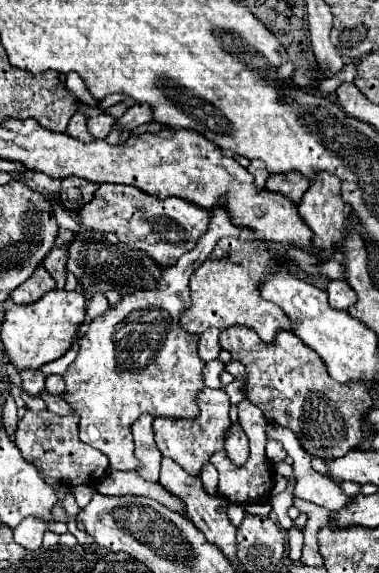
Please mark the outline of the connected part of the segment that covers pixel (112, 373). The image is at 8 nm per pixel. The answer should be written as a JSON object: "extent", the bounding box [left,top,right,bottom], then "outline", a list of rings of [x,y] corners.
{"extent":[61,209,241,471],"outline":[[[213,209],[207,233],[197,241],[193,251],[161,273],[157,289],[125,295],[117,305],[111,305],[101,317],[93,319],[89,331],[79,339],[77,357],[63,373],[65,393],[61,397],[81,417],[81,441],[105,453],[111,469],[137,471],[131,425],[141,413],[151,413],[153,417],[195,417],[195,397],[205,387],[201,375],[205,363],[197,355],[199,337],[179,325],[181,313],[189,309],[191,301],[189,277],[209,257],[221,237],[237,237],[239,233],[241,227],[231,223],[225,209]]]}

